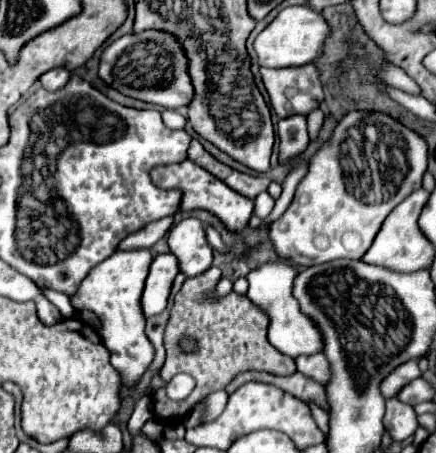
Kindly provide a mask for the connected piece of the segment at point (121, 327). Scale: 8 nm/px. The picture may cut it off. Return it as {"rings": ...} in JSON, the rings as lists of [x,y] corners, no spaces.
{"rings":[[[131,250],[131,252],[115,252],[107,260],[99,262],[85,280],[79,284],[77,292],[71,296],[71,306],[79,310],[91,310],[95,316],[103,320],[103,344],[111,354],[111,366],[121,376],[119,398],[121,402],[131,398],[135,386],[139,384],[141,376],[149,370],[155,348],[145,334],[145,318],[139,306],[139,298],[143,292],[143,282],[149,272],[153,256],[149,250]]]}

